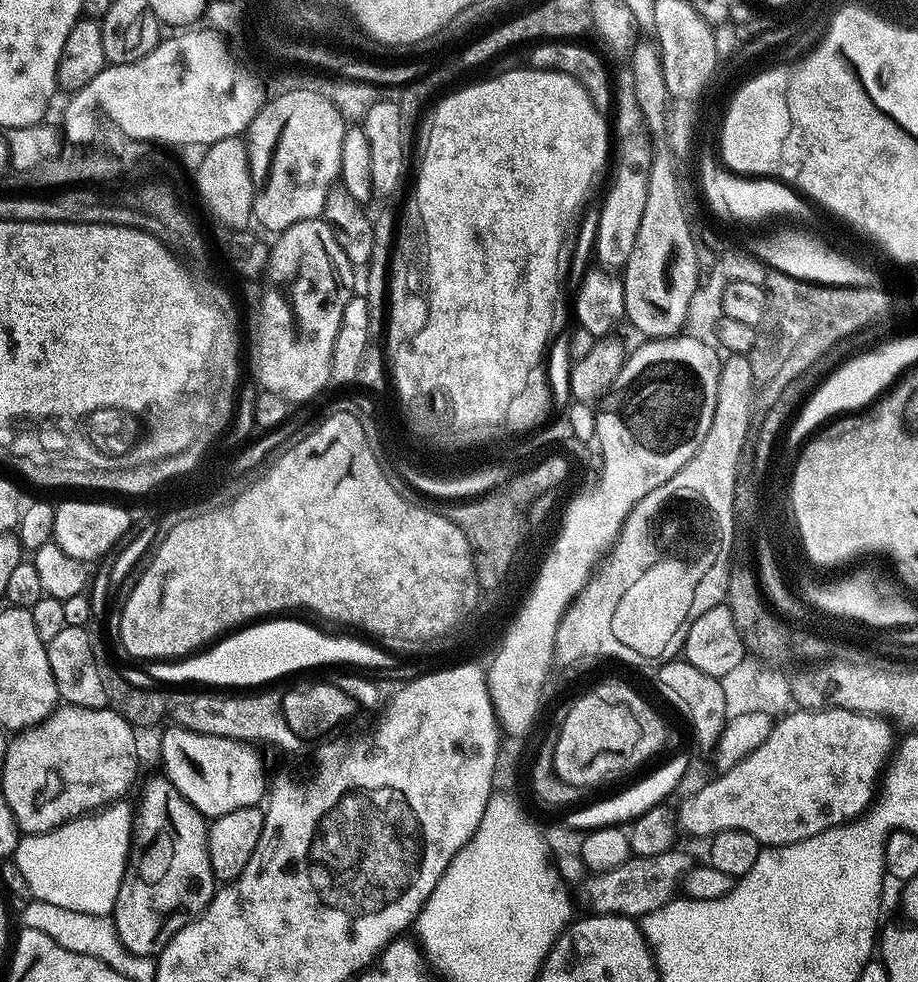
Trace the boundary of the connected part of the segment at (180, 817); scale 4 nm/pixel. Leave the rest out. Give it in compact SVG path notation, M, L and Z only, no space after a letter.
M163 774L145 782L140 805L135 805L126 868L114 909L116 933L135 956L159 957L178 930L208 909L218 884L210 866L205 817Z

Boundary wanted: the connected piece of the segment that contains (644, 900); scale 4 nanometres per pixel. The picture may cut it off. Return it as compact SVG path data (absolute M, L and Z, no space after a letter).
M680 850L670 851L665 856L645 854L639 858L629 858L625 864L618 866L618 870L602 872L591 877L592 881L588 884L588 904L592 907L590 909L596 914L629 918L650 914L677 895L678 885L689 867L687 864L688 860Z

